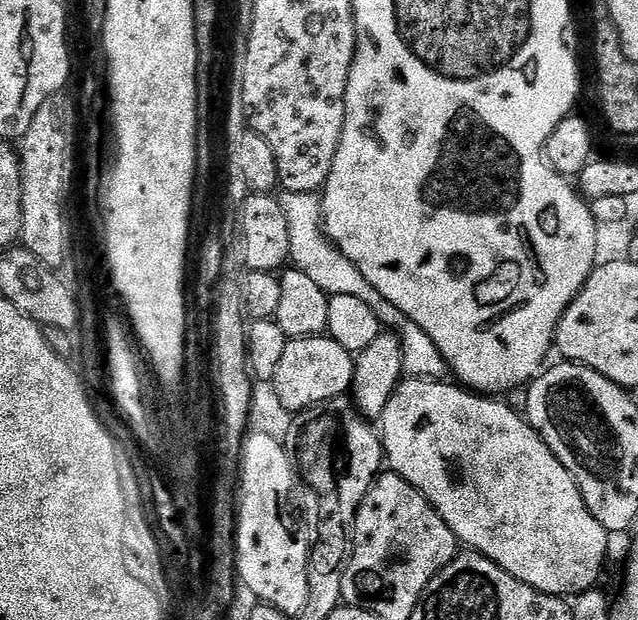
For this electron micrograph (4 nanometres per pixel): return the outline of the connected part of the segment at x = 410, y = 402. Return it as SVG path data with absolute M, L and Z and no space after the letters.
M407 377L396 386L381 418L381 424L383 424L383 429L381 425L381 440L385 461L390 472L405 478L435 508L437 515L441 515L441 519L445 519L449 531L453 531L453 535L468 550L480 553L482 557L488 557L493 563L497 563L497 567L501 567L521 583L525 583L545 595L564 599L574 598L587 589L596 588L598 581L595 580L602 575L603 560L607 557L609 534L605 527L601 527L601 523L597 523L597 519L589 511L573 475L569 475L569 471L565 471L565 467L557 459L557 455L553 455L553 451L549 451L549 447L543 442L541 435L526 416L519 414L518 417L503 402L506 400L496 399L491 395L480 395L459 383L447 384L446 380L426 381L423 377Z

